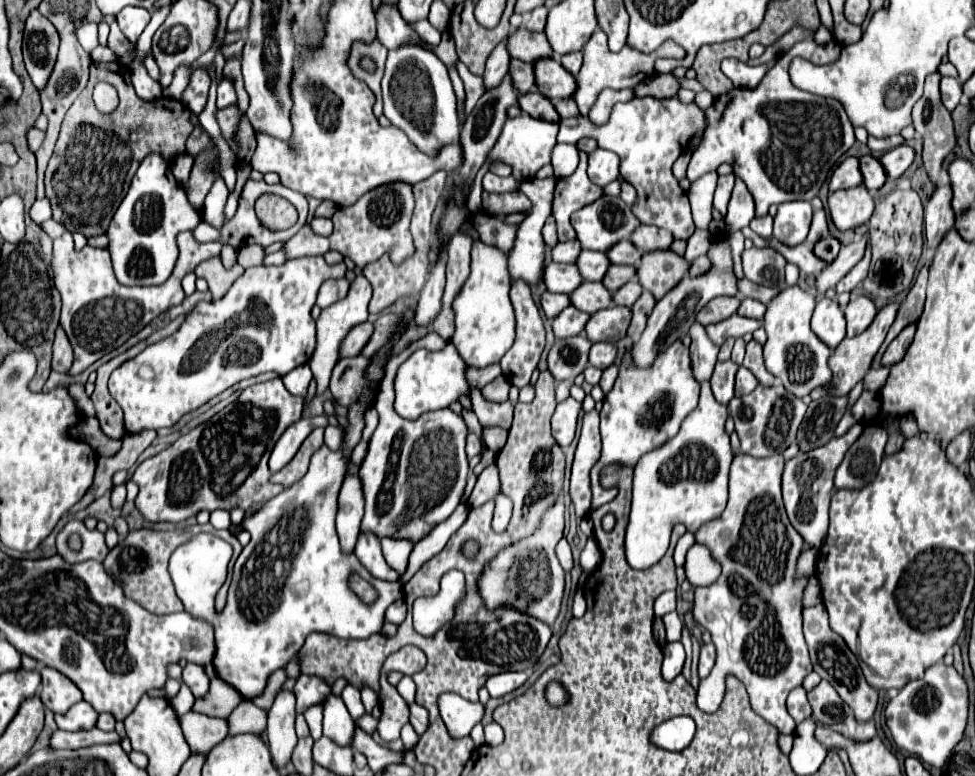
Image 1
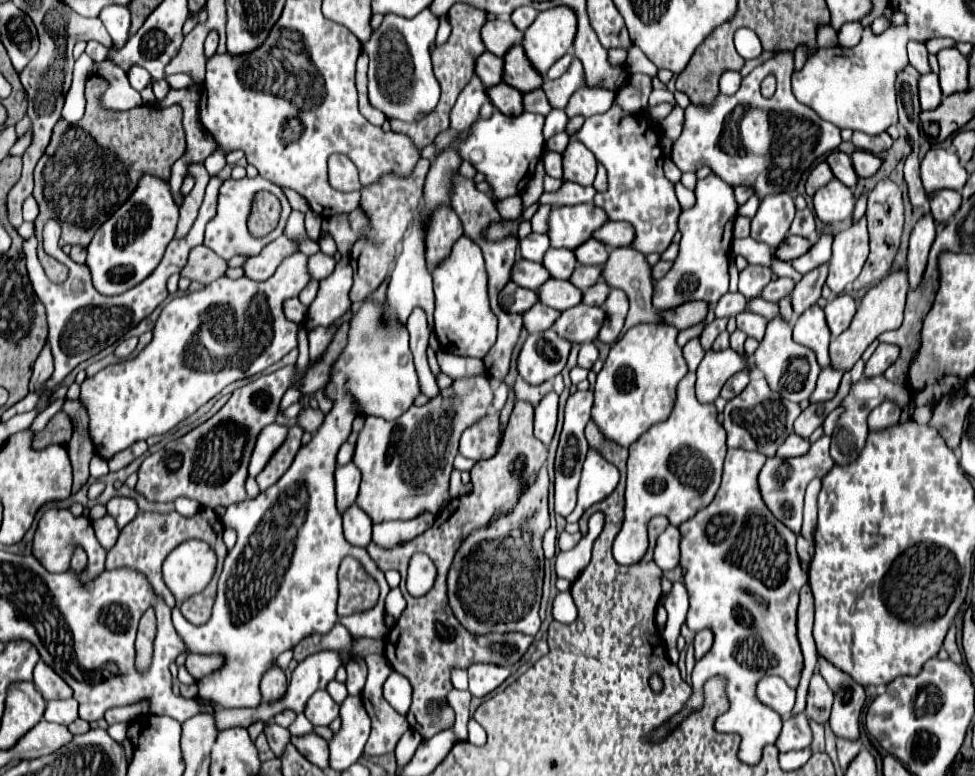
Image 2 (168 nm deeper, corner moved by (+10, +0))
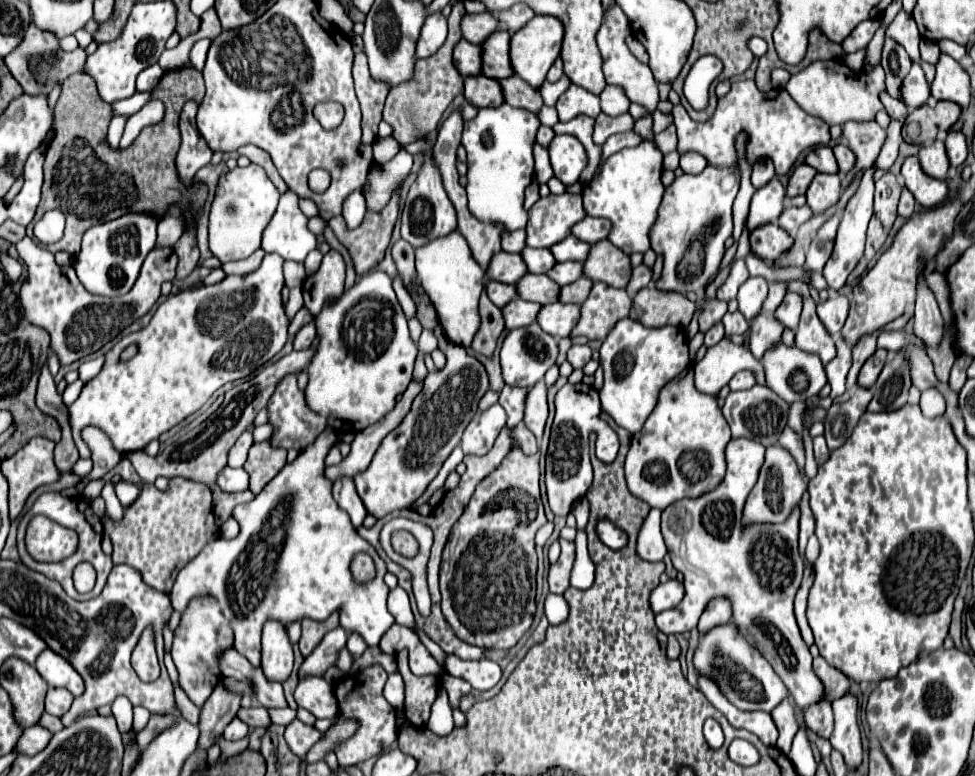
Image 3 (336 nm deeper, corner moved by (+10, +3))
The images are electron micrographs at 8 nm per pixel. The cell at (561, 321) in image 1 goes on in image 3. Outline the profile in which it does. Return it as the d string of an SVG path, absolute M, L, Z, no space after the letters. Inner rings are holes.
M515 298L507 306L503 306L501 312L503 312L503 318L505 318L505 328L507 330L521 328L521 326L529 326L531 322L535 322L537 312L539 312L539 304Z

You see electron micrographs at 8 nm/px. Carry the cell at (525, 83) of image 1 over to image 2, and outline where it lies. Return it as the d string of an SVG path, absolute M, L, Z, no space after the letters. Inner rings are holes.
M485 51L475 63L475 73L483 79L485 87L495 87L503 81L503 59Z

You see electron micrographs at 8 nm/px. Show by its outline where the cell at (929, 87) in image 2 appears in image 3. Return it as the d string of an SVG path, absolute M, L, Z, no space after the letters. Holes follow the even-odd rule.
M913 62L913 66L911 66L909 74L905 76L903 86L901 86L899 92L903 94L901 98L907 106L907 110L915 110L915 108L919 108L927 102L931 92L929 92L929 84L925 80L925 74L923 74L923 70L917 62Z

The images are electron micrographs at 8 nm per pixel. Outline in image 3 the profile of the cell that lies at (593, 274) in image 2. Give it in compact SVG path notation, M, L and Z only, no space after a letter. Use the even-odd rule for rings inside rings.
M561 262L561 264L555 264L547 272L547 276L559 286L565 286L567 282L575 282L575 278L583 276L583 264L581 262Z

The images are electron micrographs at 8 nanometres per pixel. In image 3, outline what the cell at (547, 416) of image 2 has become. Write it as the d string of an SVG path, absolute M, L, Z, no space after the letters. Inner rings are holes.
M539 380L527 392L523 422L537 436L537 440L541 440L545 420L547 420L547 386L545 386L543 380Z

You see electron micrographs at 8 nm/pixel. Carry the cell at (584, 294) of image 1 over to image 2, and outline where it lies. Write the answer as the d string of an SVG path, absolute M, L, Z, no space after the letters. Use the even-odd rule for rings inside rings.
M551 279L537 293L539 293L541 303L545 303L557 311L567 311L583 301L583 291L575 289L575 285L571 281Z

